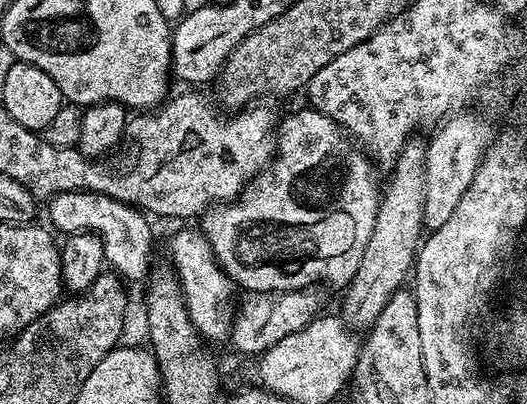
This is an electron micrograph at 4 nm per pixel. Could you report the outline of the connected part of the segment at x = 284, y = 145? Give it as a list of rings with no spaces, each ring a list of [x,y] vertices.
[[[303,107],[297,113],[292,113],[288,118],[281,120],[276,134],[276,144],[278,146],[278,156],[273,160],[270,168],[261,173],[255,181],[251,182],[240,194],[239,198],[227,203],[217,203],[203,214],[202,232],[204,238],[210,243],[214,251],[216,261],[219,262],[221,269],[232,278],[237,286],[240,285],[244,291],[253,293],[281,293],[282,291],[294,291],[295,289],[307,289],[319,286],[319,281],[329,281],[332,285],[347,286],[348,282],[358,271],[358,263],[366,251],[366,243],[370,243],[370,235],[374,231],[376,216],[380,210],[381,190],[376,190],[376,177],[372,174],[374,170],[373,162],[363,148],[357,147],[342,132],[335,121],[331,121],[326,115],[322,115],[317,109]]]

